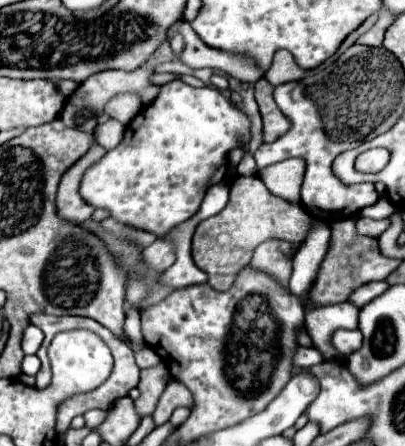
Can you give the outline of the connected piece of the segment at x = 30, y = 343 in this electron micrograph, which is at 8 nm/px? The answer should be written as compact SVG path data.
M28 326L24 330L24 338L22 338L22 350L24 350L24 354L36 354L38 348L40 348L40 344L42 344L42 340L44 340L44 334L40 332L40 328Z

